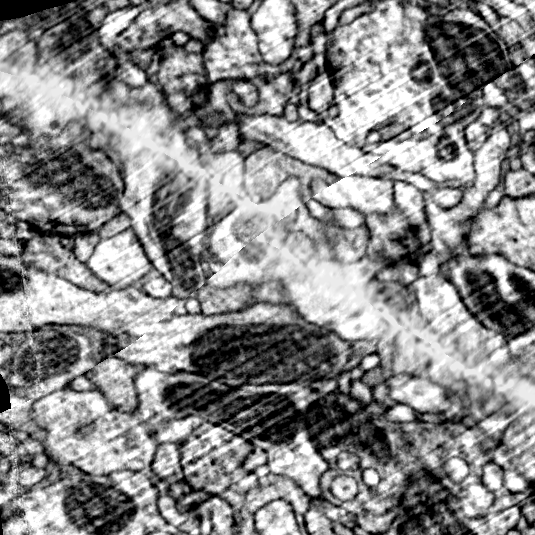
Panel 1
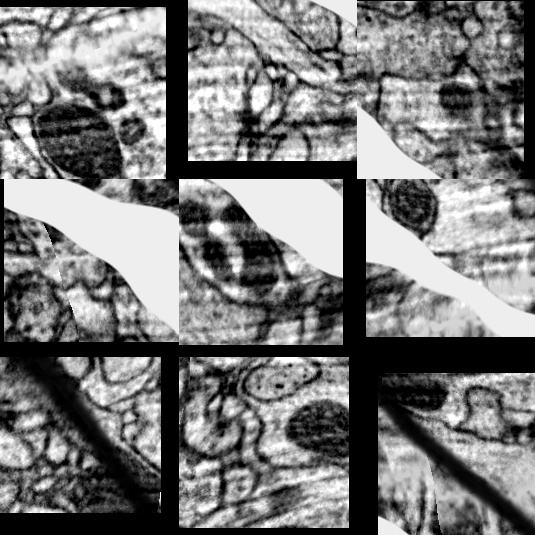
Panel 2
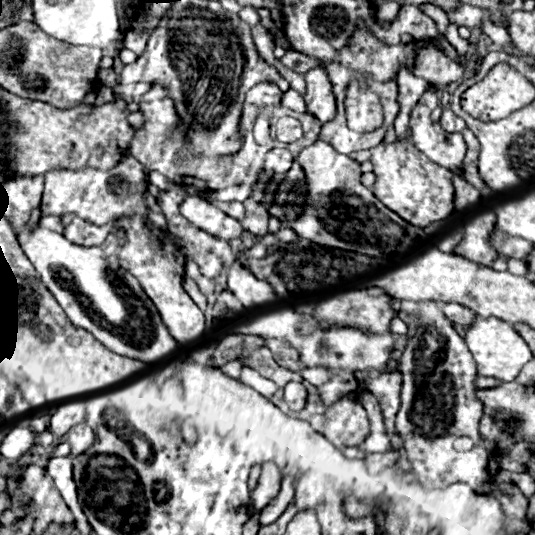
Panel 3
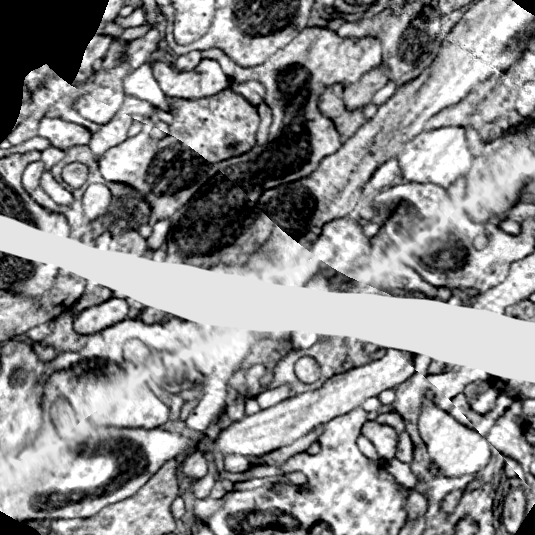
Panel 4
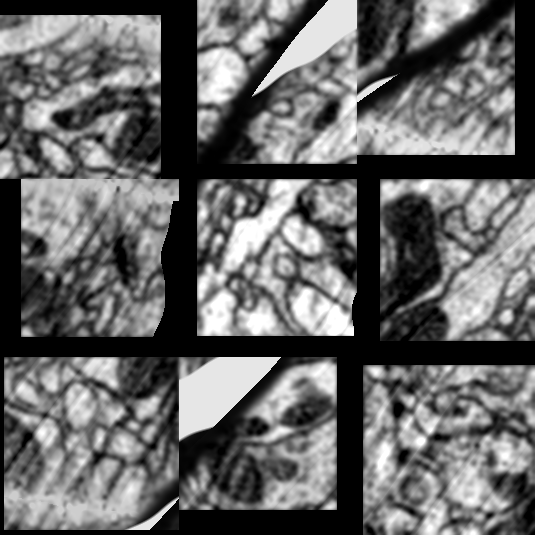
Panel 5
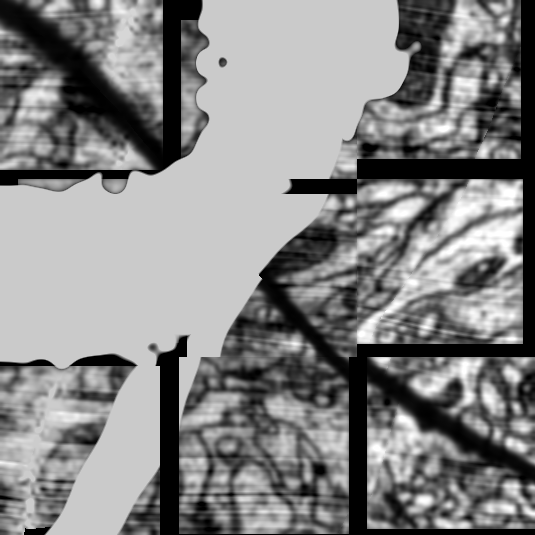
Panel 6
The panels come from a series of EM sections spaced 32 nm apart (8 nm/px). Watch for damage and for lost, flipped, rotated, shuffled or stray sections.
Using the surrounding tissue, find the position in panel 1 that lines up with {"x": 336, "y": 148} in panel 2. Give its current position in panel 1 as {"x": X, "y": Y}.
{"x": 232, "y": 56}

